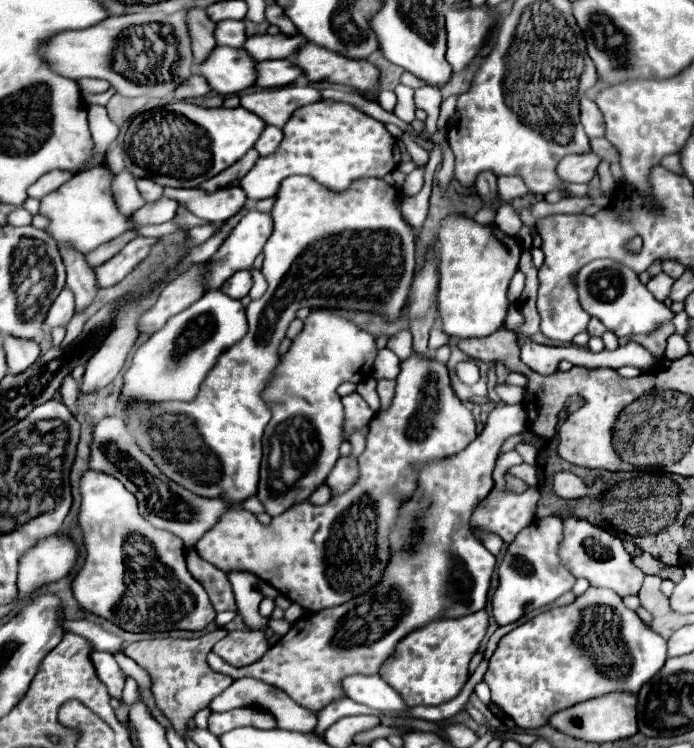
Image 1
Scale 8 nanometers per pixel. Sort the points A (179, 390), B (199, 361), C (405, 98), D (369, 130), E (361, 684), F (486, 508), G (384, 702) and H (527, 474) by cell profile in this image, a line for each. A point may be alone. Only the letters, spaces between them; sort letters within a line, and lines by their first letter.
A B
C
D
E G
F
H

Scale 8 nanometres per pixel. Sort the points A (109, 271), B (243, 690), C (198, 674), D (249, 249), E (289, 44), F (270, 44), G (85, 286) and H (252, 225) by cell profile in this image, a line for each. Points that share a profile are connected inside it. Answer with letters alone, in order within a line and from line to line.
A
B
C
D H
E F
G

